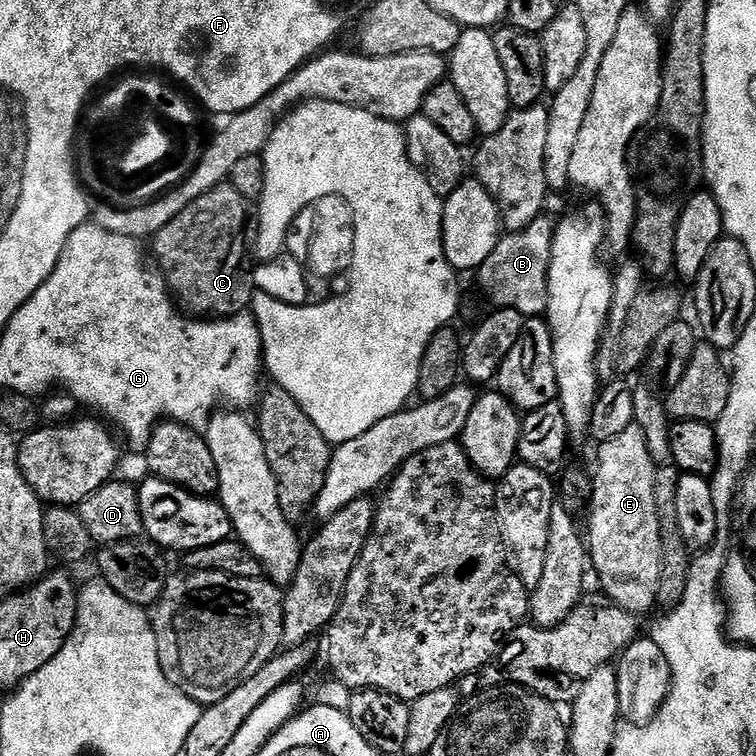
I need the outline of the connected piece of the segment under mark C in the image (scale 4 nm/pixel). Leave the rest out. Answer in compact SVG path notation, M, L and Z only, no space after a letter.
M221 186L210 190L206 194L202 194L202 198L198 198L198 202L190 202L190 206L186 206L186 210L182 210L182 214L178 214L178 218L174 218L174 222L170 222L170 226L166 226L154 238L156 244L156 260L159 271L168 282L168 287L179 307L185 313L191 314L196 318L223 318L226 316L239 316L251 305L254 295L254 287L252 288L252 276L248 273L248 248L250 252L250 224L248 228L248 200L236 188L228 188L229 186Z

